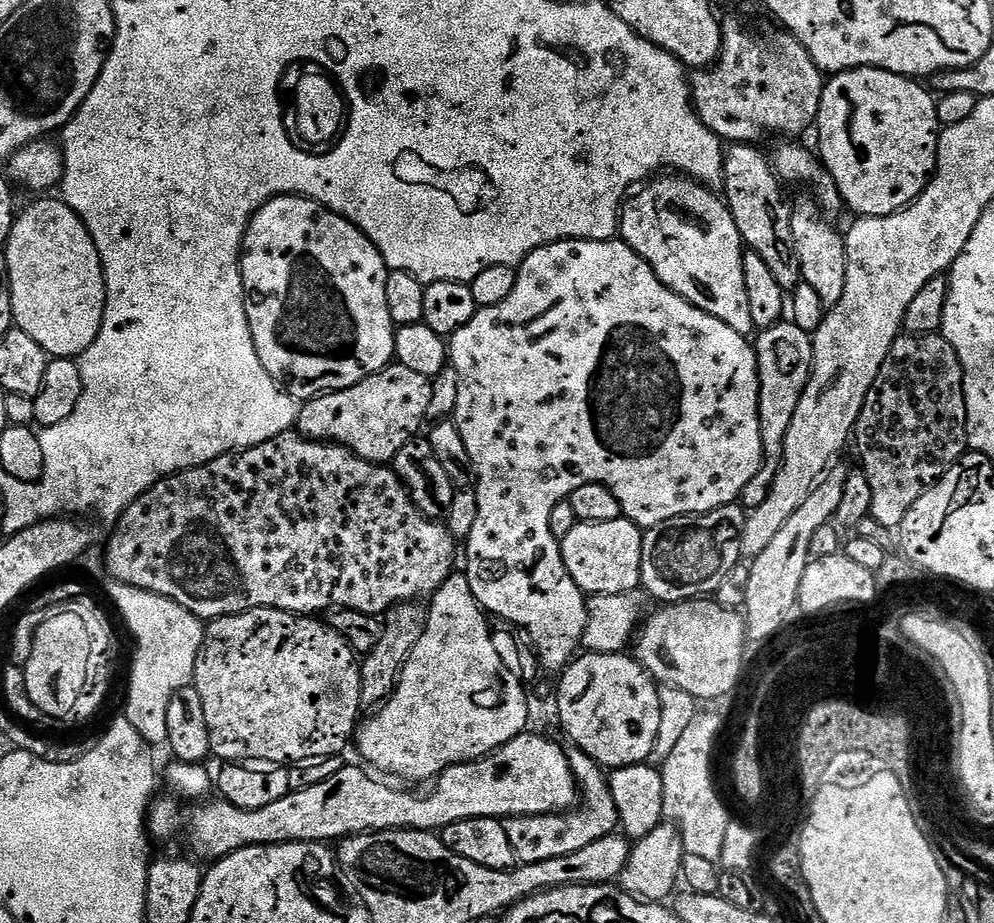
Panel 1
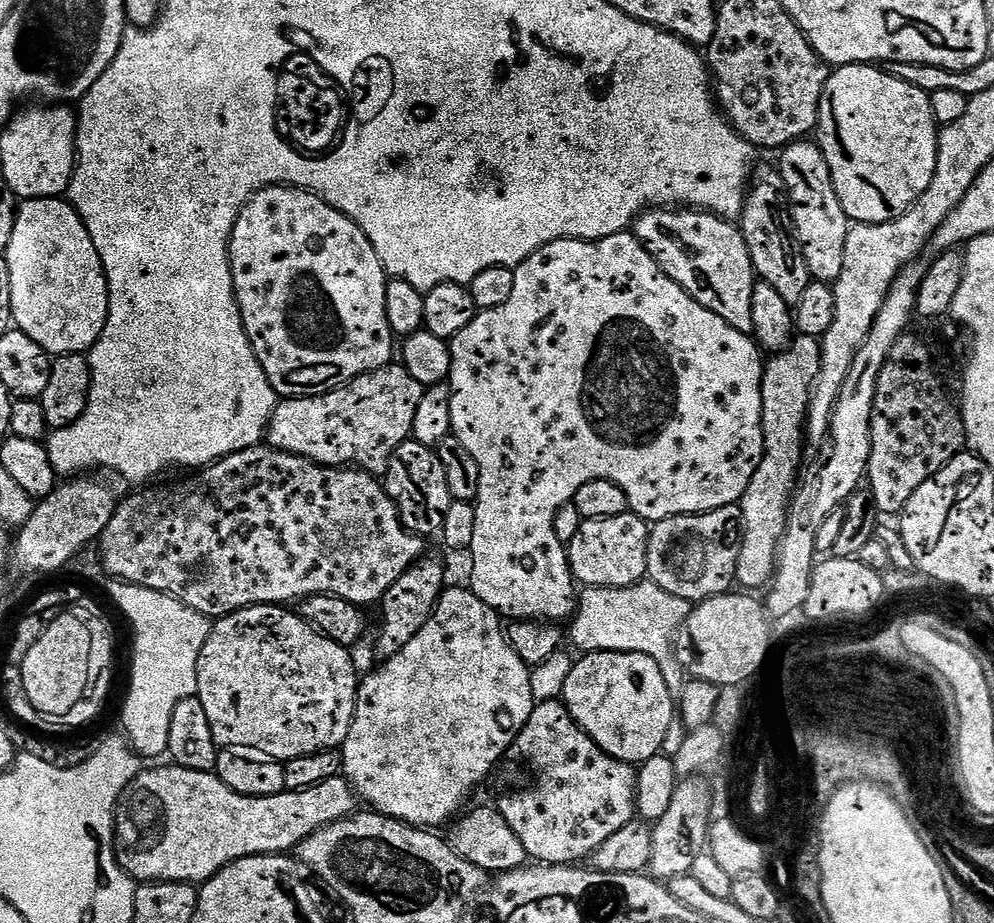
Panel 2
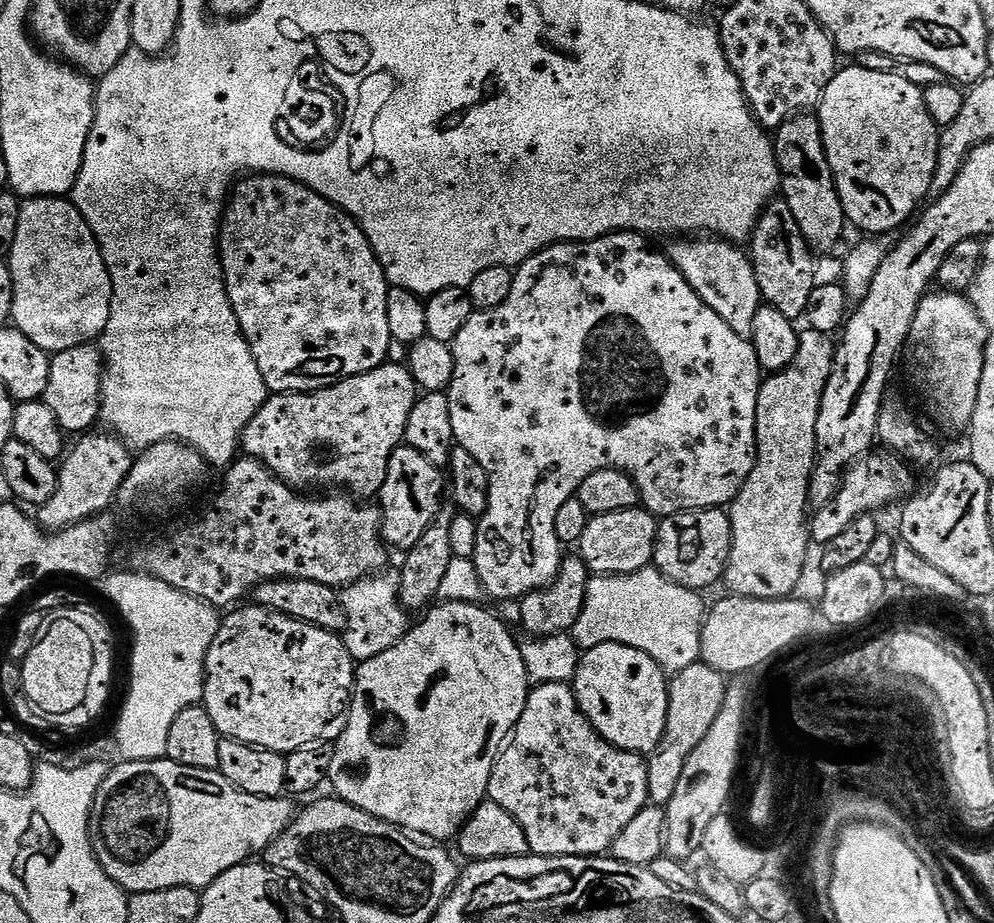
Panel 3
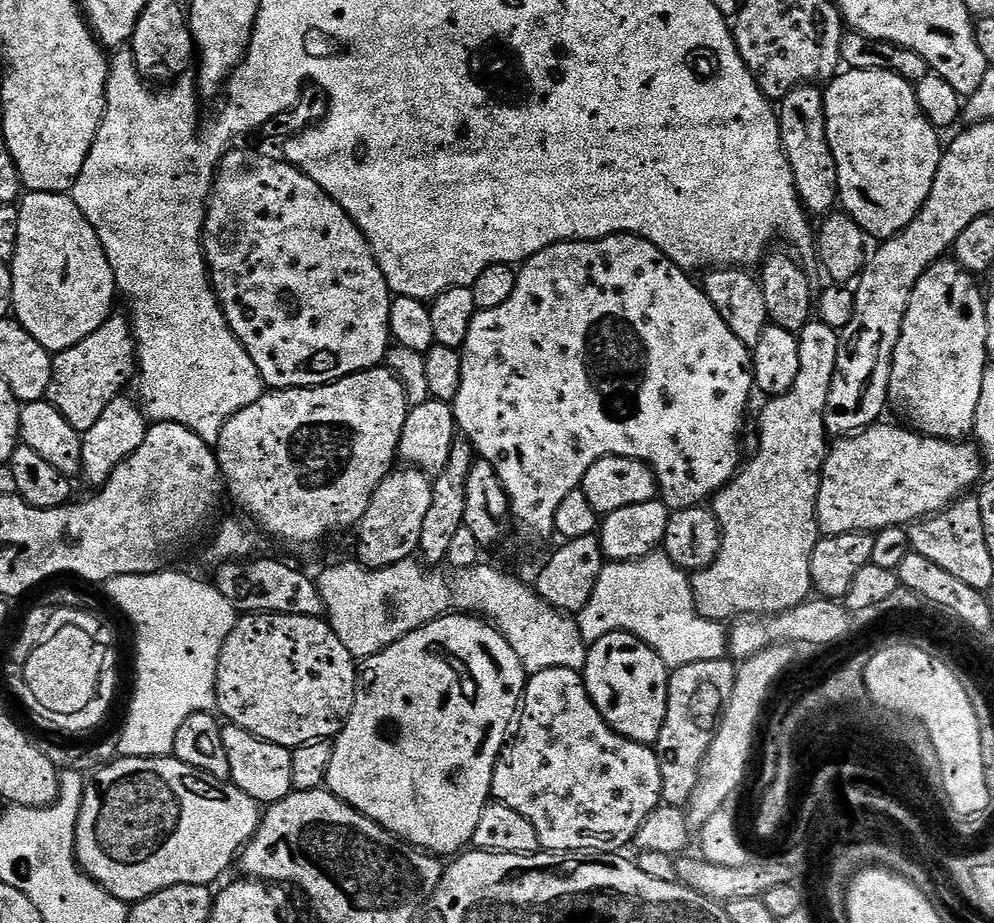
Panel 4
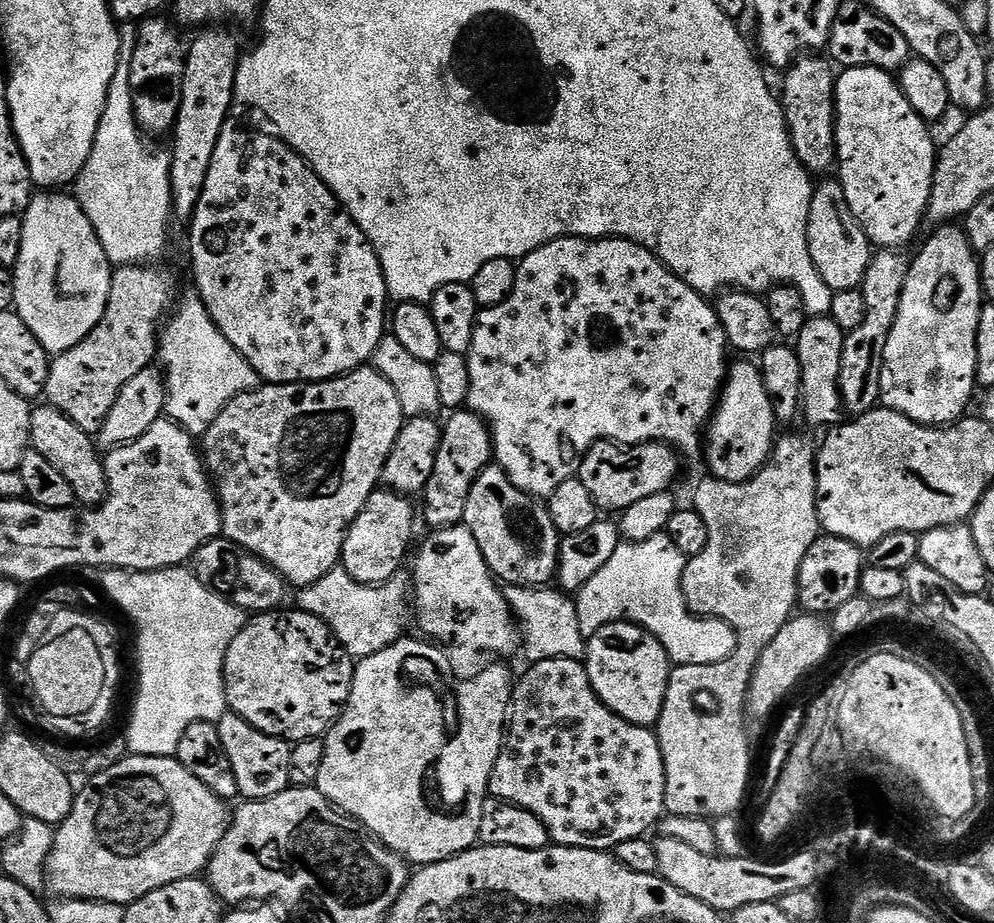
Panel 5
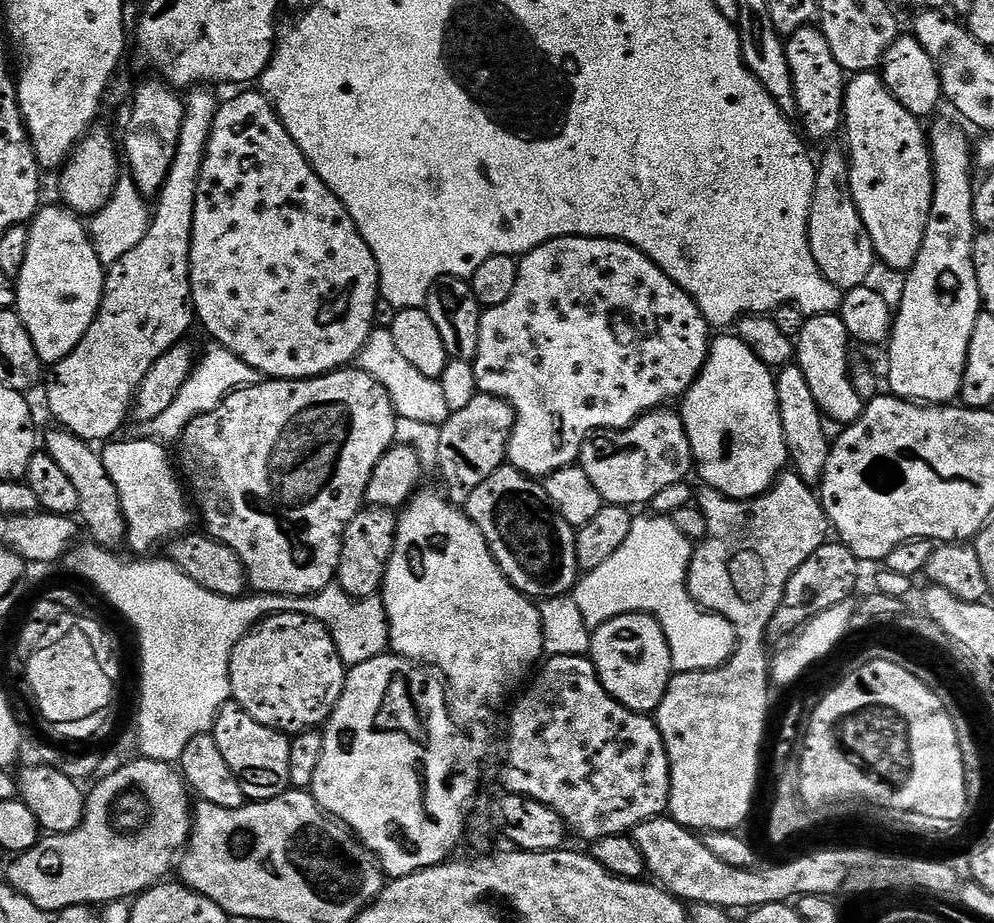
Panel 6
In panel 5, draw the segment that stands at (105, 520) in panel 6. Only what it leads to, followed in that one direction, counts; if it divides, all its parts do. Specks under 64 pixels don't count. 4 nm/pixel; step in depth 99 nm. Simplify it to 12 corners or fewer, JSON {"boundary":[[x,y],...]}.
{"boundary":[[51,406],[33,407],[31,451],[84,506],[108,496],[97,441]]}

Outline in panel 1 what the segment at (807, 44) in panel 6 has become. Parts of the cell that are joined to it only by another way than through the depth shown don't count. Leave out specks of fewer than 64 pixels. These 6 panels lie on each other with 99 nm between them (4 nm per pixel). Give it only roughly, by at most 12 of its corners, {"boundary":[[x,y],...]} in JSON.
{"boundary":[[811,195],[791,201],[801,281],[825,309],[846,290],[844,237]]}

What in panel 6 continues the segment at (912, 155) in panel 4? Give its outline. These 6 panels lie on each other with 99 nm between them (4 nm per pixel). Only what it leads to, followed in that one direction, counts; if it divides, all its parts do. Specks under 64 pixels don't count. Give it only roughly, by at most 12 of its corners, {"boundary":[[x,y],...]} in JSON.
{"boundary":[[879,71],[844,90],[850,190],[879,263],[907,273],[932,149]]}

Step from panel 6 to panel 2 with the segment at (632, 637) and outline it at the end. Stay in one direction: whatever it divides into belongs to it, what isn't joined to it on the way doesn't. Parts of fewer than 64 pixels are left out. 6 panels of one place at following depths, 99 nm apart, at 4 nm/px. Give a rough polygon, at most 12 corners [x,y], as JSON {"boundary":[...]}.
{"boundary":[[637,652],[579,658],[562,697],[606,754],[661,755],[676,708]]}

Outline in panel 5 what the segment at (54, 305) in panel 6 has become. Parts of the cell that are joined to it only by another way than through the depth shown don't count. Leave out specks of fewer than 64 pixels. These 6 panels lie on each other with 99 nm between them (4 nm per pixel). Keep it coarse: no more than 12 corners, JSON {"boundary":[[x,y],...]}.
{"boundary":[[64,190],[22,213],[14,311],[49,354],[102,322],[114,271]]}

